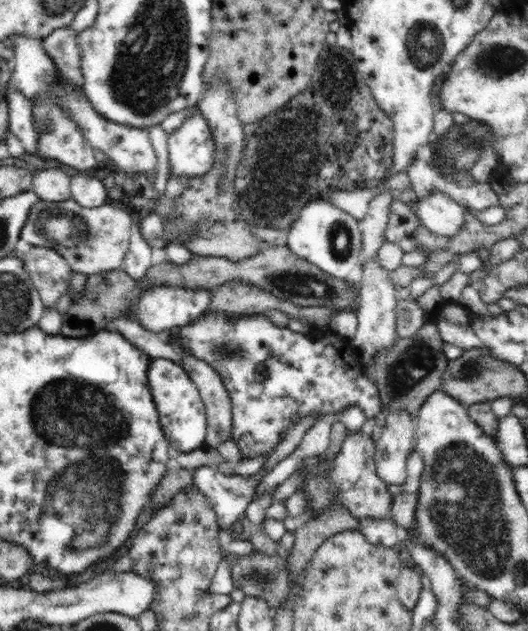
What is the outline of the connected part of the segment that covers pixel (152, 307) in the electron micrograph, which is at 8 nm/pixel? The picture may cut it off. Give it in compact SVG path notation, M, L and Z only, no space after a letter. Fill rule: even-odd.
M161 285L146 288L136 305L134 318L146 331L152 333L166 333L193 324L200 319L208 310L208 304L212 300L212 290L205 288L182 288L181 286Z

